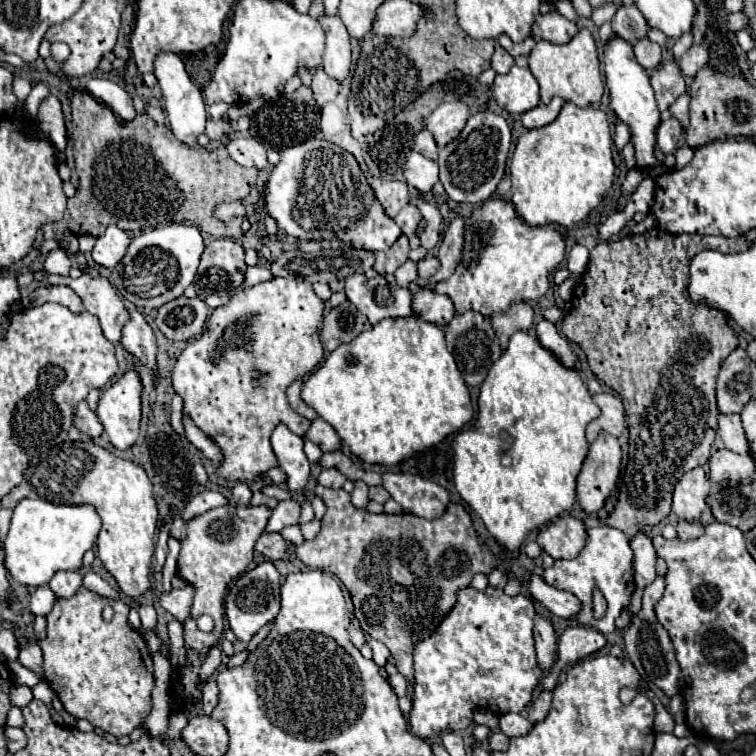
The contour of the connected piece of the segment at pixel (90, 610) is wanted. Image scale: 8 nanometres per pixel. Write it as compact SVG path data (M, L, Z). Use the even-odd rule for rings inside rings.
M79 588L73 598L57 600L47 616L47 638L41 642L41 650L45 680L59 696L65 710L75 718L85 718L95 728L101 728L119 738L131 734L131 730L137 728L149 716L151 690L155 686L153 660L143 638L139 638L139 634L127 624L127 604L123 600L103 598L85 588ZM105 604L111 604L115 610L111 622L105 622L101 618L101 610Z

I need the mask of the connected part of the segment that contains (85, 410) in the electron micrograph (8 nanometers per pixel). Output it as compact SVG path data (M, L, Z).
M81 402L81 404L79 404L73 424L75 424L75 428L77 428L81 434L85 434L85 436L89 436L89 438L99 438L99 436L103 434L103 426L101 426L97 414L87 406L87 402Z

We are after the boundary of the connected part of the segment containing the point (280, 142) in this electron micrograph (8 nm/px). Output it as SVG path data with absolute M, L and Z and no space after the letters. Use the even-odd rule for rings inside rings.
M301 86L297 92L293 94L285 94L279 100L271 100L265 102L255 114L253 114L253 128L255 138L267 146L273 148L277 152L293 146L293 144L301 144L309 138L313 138L319 130L319 106L315 104L313 92L307 86Z

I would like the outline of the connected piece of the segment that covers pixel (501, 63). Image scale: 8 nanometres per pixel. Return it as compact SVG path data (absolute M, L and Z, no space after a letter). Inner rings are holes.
M497 44L497 46L495 46L495 52L493 52L493 58L491 58L491 68L493 68L497 74L507 74L513 64L515 64L515 58L513 58L505 48L501 48L501 46Z

